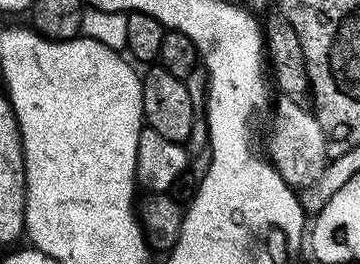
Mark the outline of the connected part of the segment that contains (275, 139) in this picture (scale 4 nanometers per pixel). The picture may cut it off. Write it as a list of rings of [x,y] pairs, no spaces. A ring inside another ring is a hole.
[[[286,97],[278,98],[277,112],[273,115],[273,128],[269,131],[267,158],[290,187],[300,189],[315,185],[325,175],[327,140],[316,114],[308,106],[300,107]]]

